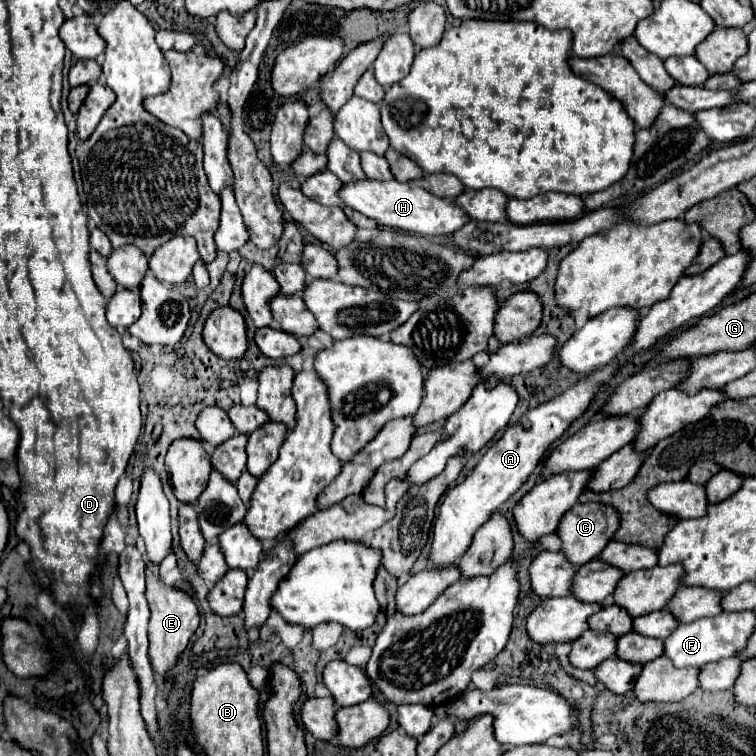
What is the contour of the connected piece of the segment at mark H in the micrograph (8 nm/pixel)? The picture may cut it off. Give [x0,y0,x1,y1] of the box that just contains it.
[340,179,468,235]

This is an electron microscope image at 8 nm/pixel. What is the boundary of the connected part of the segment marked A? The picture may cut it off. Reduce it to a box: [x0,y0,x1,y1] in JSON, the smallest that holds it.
[428,367,616,569]

